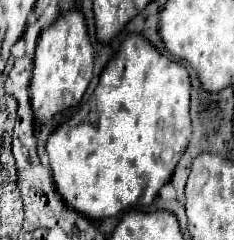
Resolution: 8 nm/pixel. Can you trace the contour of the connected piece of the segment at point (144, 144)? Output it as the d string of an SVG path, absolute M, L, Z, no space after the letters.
M129 34L103 68L99 86L89 102L49 134L47 154L51 160L51 174L63 200L93 220L115 216L125 208L149 206L161 186L171 180L171 174L189 144L189 96L191 80L187 70L179 62L159 54L143 34Z

